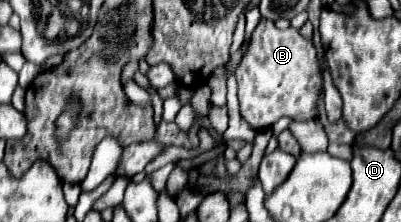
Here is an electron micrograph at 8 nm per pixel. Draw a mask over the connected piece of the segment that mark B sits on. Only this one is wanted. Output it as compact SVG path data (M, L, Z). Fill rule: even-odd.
M262 18L252 34L248 54L236 70L236 82L240 114L254 130L268 130L282 116L292 120L318 118L322 74L318 68L316 48L312 40L304 40L294 28L278 30L274 22L266 22Z

